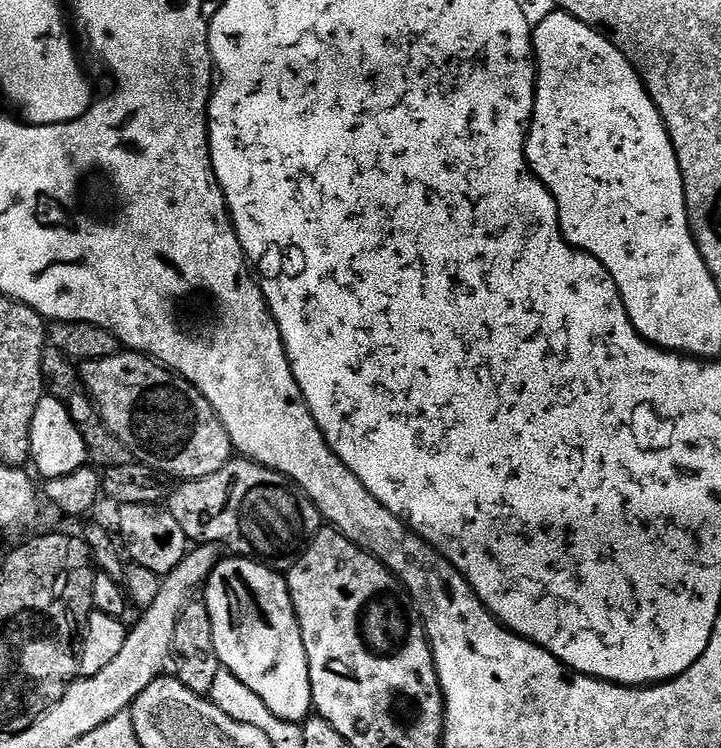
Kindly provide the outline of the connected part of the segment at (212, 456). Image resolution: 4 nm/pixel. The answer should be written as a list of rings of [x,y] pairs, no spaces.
[[[117,350],[113,356],[107,356],[101,360],[85,360],[82,364],[82,379],[88,395],[96,402],[96,408],[100,412],[102,419],[104,419],[105,426],[131,450],[133,457],[139,463],[148,465],[148,467],[153,468],[153,470],[163,474],[165,477],[171,478],[171,476],[177,476],[177,481],[180,482],[185,480],[201,480],[218,470],[222,470],[222,466],[226,466],[229,460],[233,459],[234,449],[230,434],[226,430],[226,426],[222,426],[218,414],[210,406],[208,399],[185,376],[180,375],[179,372],[173,372],[170,368],[165,368],[163,364],[153,360],[151,356],[143,352]]]

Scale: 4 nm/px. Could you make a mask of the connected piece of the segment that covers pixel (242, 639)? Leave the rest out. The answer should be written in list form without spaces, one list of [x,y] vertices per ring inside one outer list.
[[[255,558],[221,559],[208,578],[202,599],[210,614],[210,626],[214,630],[214,650],[218,650],[221,665],[233,672],[243,684],[250,686],[278,718],[300,724],[309,719],[313,711],[310,670],[306,658],[306,646],[302,642],[300,623],[290,598],[288,581],[275,572],[275,567]]]

